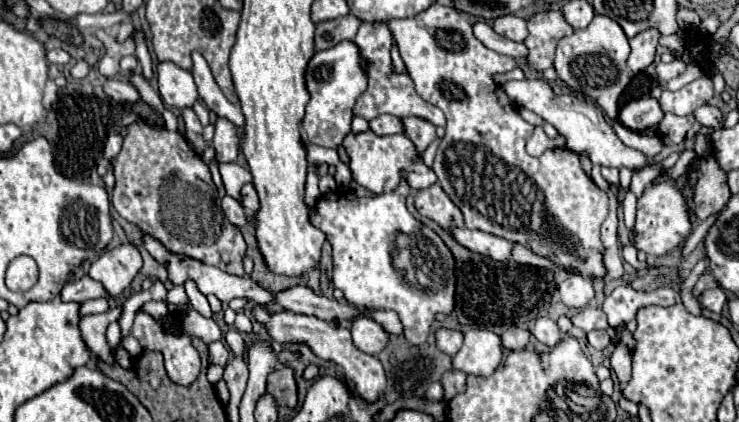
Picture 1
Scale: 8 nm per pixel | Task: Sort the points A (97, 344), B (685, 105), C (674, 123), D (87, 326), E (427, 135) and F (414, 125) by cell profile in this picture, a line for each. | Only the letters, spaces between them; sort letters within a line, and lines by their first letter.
A D
B
C
E F

